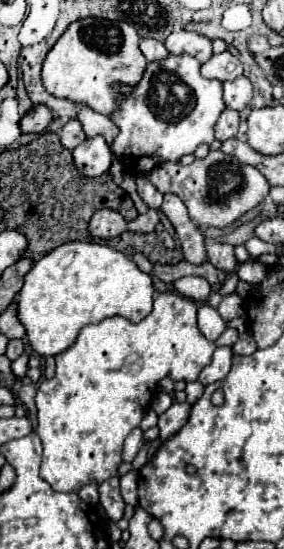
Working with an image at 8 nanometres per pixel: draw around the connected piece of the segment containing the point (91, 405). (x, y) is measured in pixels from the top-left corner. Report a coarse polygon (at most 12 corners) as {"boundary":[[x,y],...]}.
{"boundary":[[196,302],[86,326],[36,392],[40,476],[116,476],[162,378],[214,354]]}

